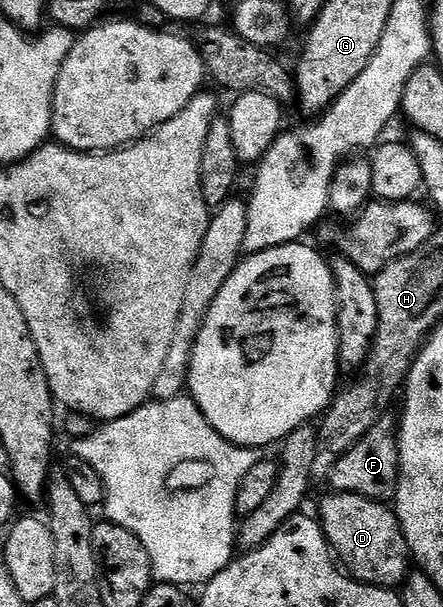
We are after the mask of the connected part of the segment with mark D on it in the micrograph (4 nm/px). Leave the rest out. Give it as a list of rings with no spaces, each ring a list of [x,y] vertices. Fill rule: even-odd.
[[[331,492],[328,495],[317,511],[319,525],[323,527],[327,542],[338,561],[349,571],[350,577],[369,586],[402,587],[408,574],[412,573],[413,559],[394,509],[356,494]]]

